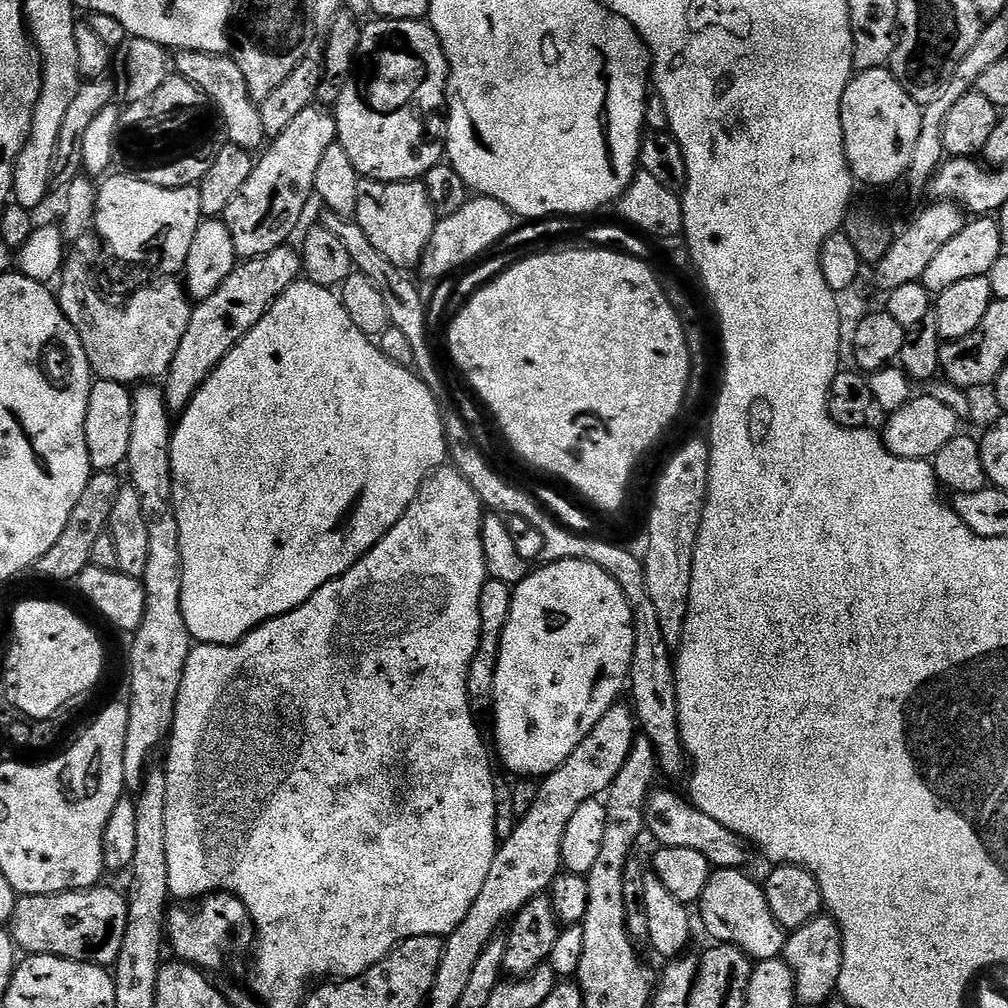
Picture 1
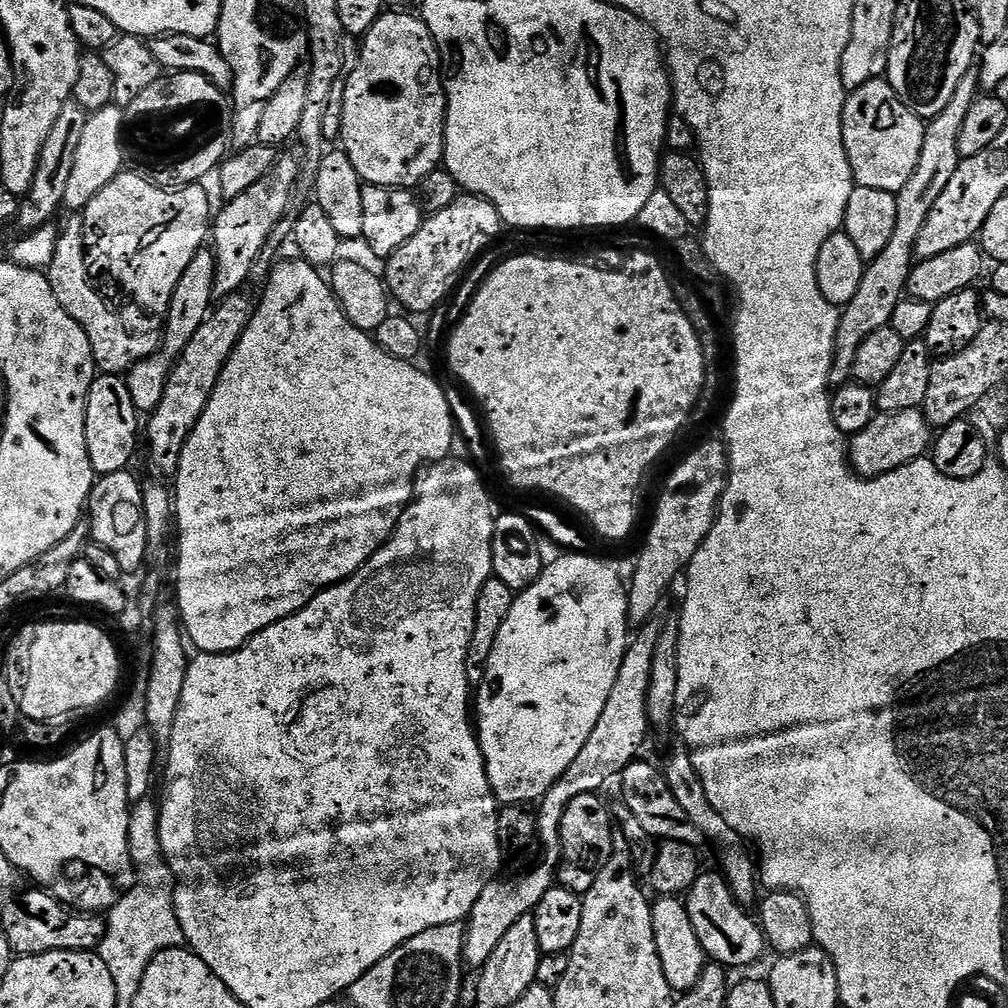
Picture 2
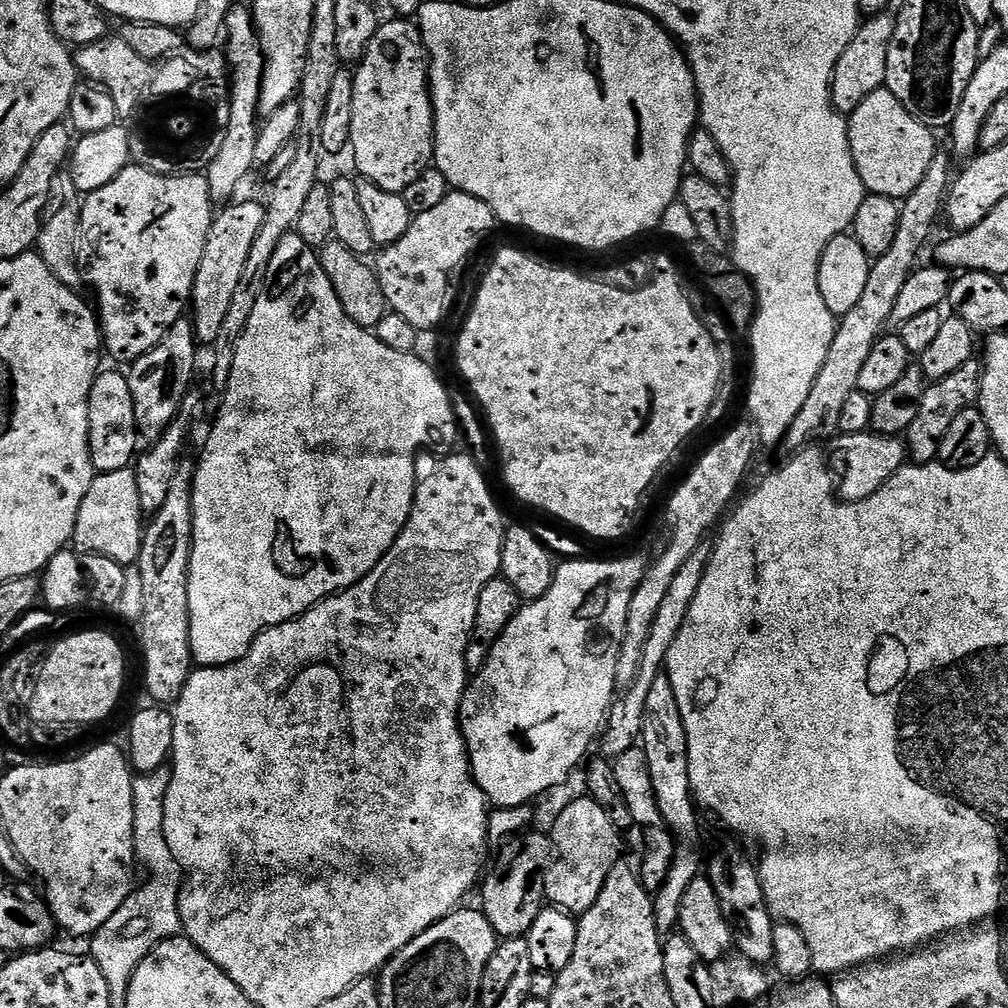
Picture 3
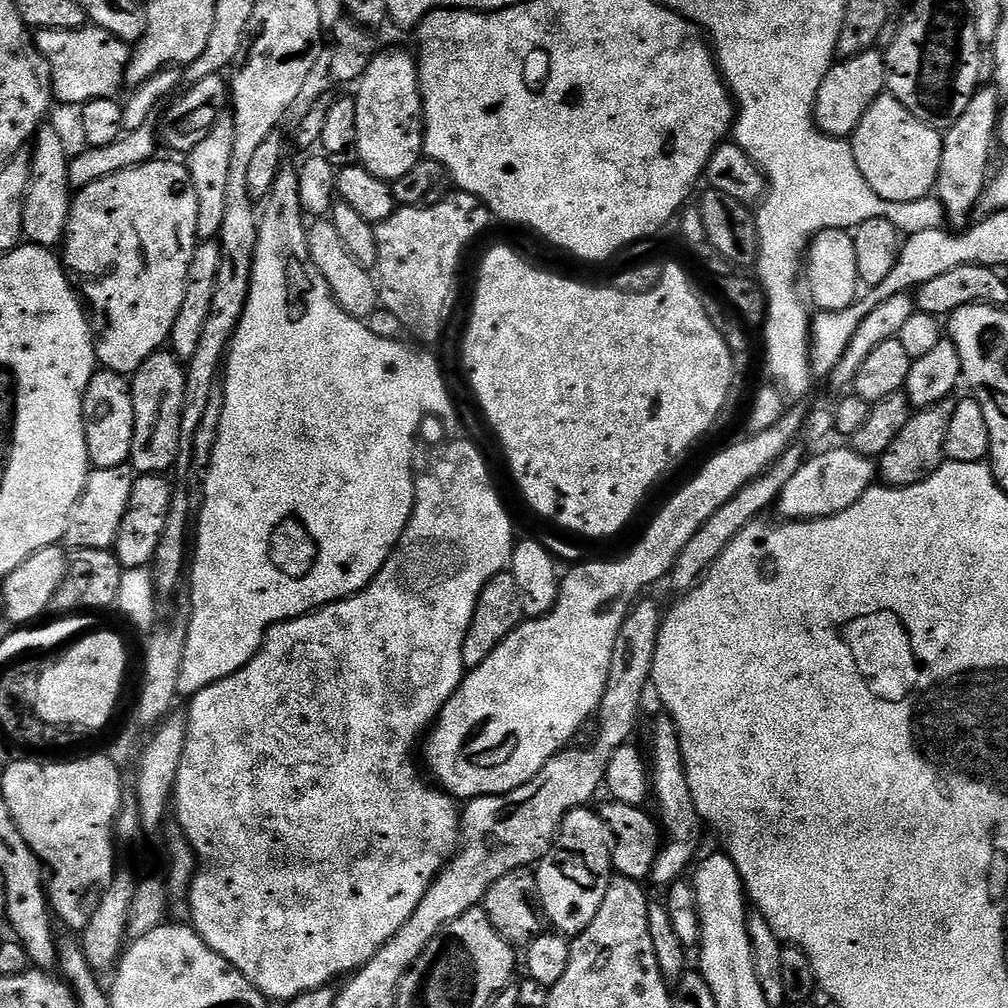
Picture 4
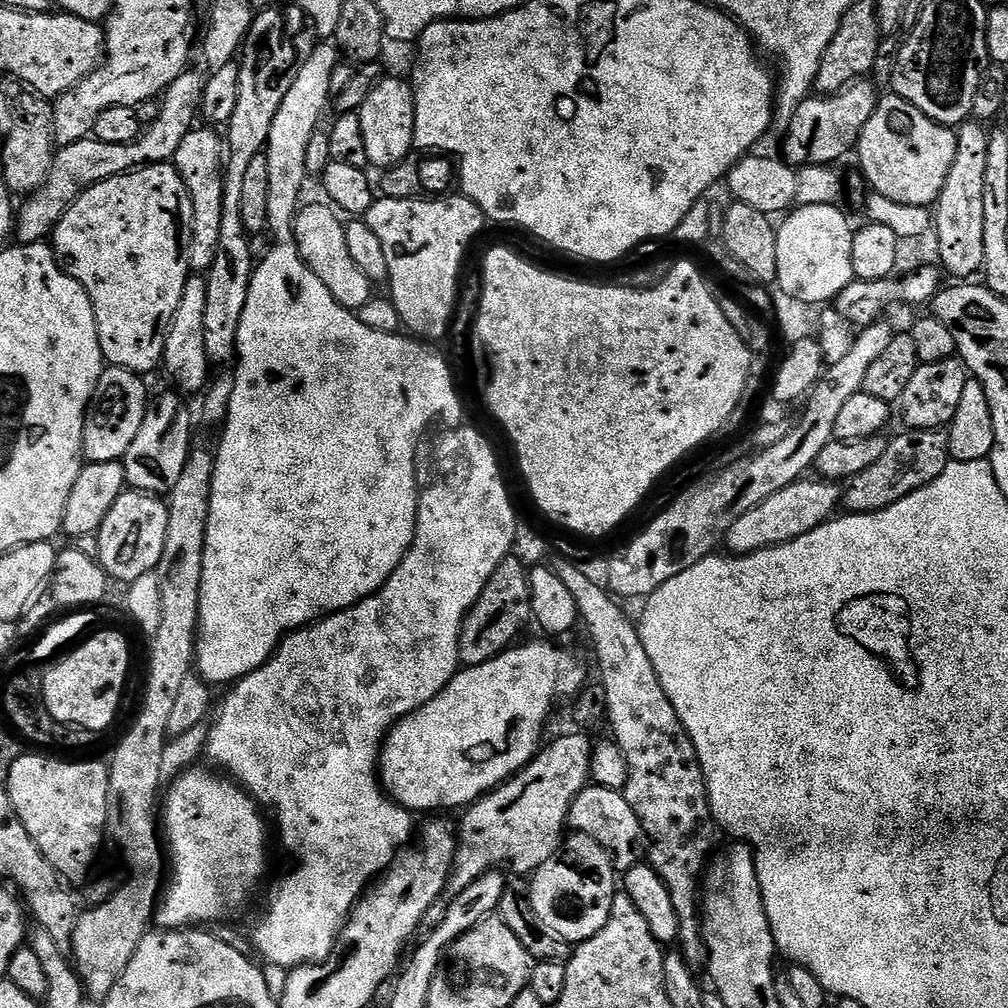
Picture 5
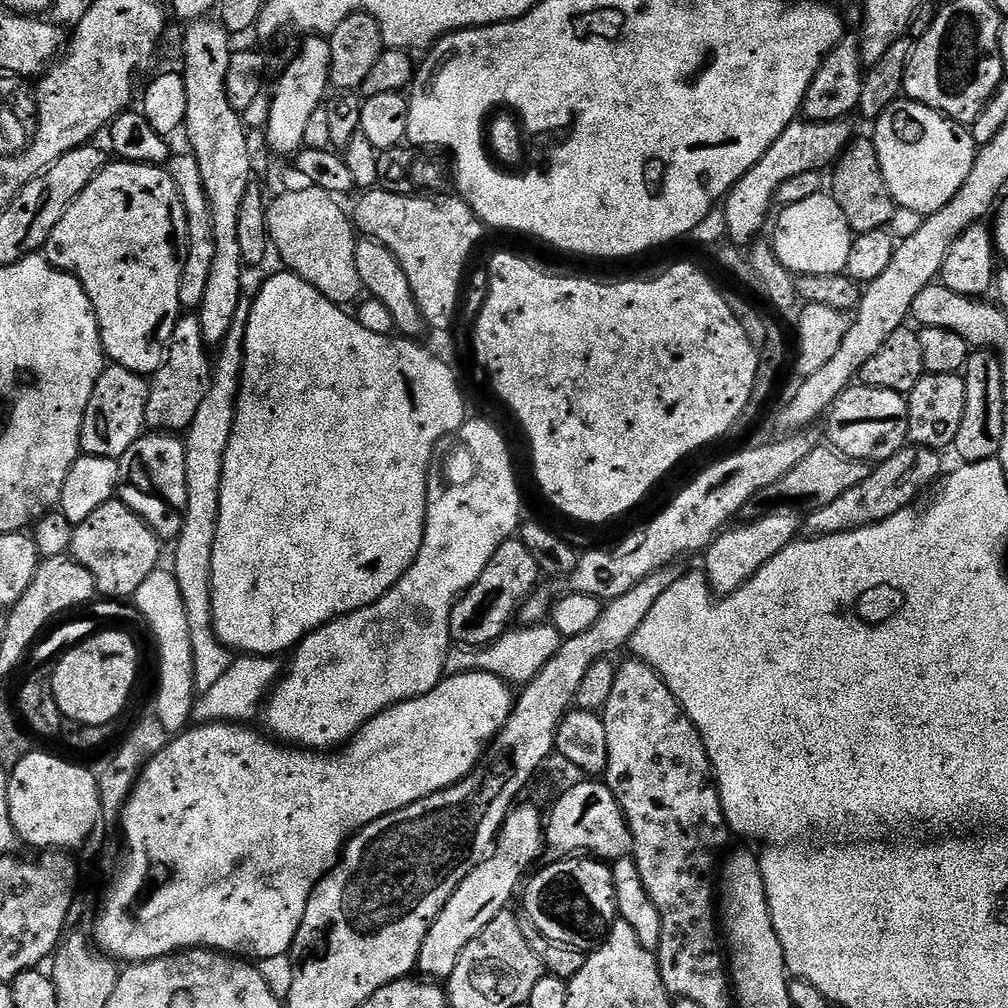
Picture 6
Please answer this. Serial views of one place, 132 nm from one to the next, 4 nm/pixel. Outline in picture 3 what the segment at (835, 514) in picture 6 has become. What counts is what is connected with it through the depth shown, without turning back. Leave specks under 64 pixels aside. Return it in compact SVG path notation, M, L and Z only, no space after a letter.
M974 358L954 370L954 374L946 374L946 378L933 380L927 385L922 394L922 406L918 406L918 415L914 422L910 422L906 433L906 447L913 464L930 464L939 461L942 441L950 431L954 418L962 414L962 410L973 407L979 401L982 374L984 373L981 361Z

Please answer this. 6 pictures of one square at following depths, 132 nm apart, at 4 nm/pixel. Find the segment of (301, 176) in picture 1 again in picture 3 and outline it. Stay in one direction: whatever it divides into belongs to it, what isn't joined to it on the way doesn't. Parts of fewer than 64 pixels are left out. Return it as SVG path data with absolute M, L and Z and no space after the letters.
M244 200L241 204L236 203L221 207L224 209L221 212L219 209L213 215L206 246L202 250L202 260L198 262L198 270L192 283L190 319L196 343L200 346L215 345L218 334L222 331L222 322L230 310L230 297L238 286L243 267L246 266L250 246L254 244L254 234L258 234L258 229L262 226L264 204L261 201Z

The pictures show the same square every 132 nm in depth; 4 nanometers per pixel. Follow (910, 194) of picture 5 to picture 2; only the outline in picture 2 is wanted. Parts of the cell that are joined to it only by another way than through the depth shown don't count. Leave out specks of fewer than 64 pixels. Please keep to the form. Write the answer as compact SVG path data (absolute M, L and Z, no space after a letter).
M887 79L871 80L866 86L855 88L847 93L842 114L842 138L848 161L852 167L852 178L857 185L873 187L898 193L906 182L910 182L910 174L914 174L914 166L918 166L918 154L922 154L922 138L925 121L916 116L895 90L888 85Z

